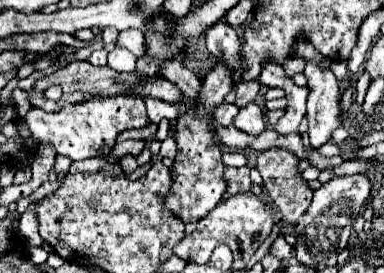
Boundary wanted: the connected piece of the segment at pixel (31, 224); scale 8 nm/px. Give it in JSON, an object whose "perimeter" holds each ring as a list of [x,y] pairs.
{"perimeter":[[[37,201],[31,203],[27,207],[27,211],[21,215],[19,219],[19,235],[23,237],[23,241],[31,247],[39,247],[43,243],[41,235],[39,235],[39,229],[37,229],[37,215],[35,215],[35,207],[37,207]]]}

